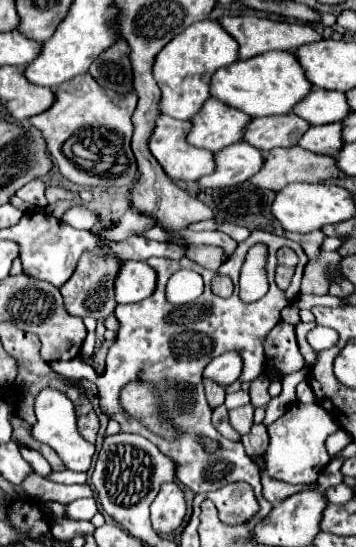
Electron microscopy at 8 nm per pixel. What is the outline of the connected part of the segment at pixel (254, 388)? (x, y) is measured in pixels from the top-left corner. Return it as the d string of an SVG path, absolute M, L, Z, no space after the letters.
M258 376L252 384L250 384L250 396L252 396L252 404L266 408L266 404L270 402L270 394L268 394L268 386L270 380L266 376Z

